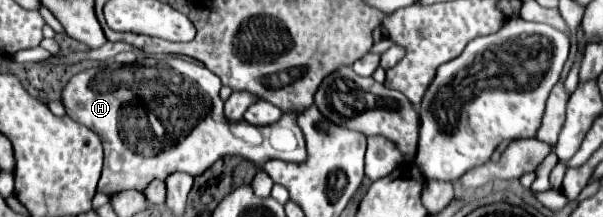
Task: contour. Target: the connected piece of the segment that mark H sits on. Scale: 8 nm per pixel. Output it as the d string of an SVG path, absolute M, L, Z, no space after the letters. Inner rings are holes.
M149 55L145 59L137 59L135 65L117 65L105 63L91 69L83 69L75 73L69 83L63 87L63 105L67 115L89 127L91 131L99 133L105 149L105 165L99 179L99 191L101 193L117 193L125 189L137 189L143 191L149 181L161 179L165 181L167 175L175 171L185 171L189 175L201 175L205 169L209 169L215 161L237 155L247 161L253 161L255 165L263 165L269 159L283 159L293 163L303 163L307 157L305 151L305 137L303 131L297 125L297 117L293 113L283 113L281 121L273 125L253 127L247 121L227 121L223 113L223 99L219 97L221 81L215 73L211 73L201 63L191 63L181 57L167 57L167 55ZM127 85L143 87L143 93L139 89L139 95L129 89ZM153 89L163 89L163 95L153 93ZM183 127L193 127L183 137Z

